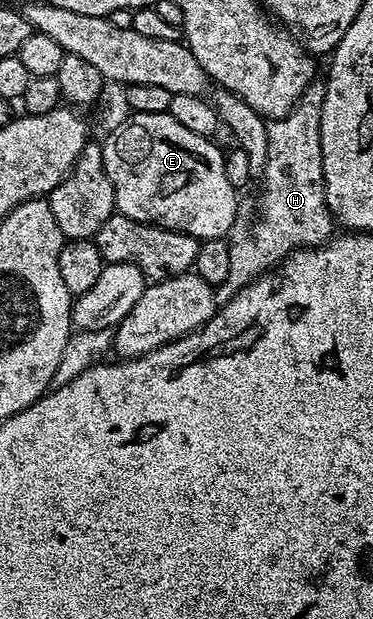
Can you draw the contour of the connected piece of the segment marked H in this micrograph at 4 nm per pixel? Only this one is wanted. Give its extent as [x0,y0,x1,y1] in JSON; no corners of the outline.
[213,79,335,306]

